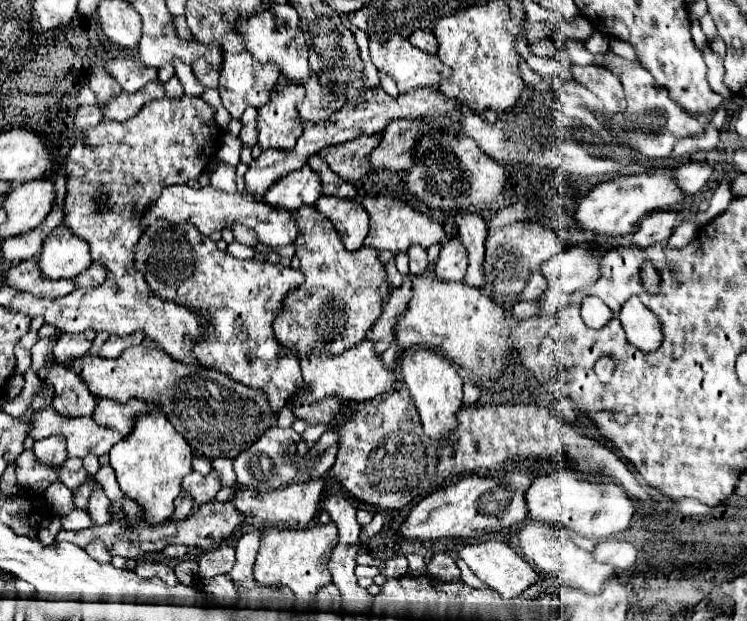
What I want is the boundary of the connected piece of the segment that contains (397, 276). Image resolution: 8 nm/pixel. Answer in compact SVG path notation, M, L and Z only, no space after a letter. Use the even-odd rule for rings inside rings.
M393 258L388 263L385 263L385 271L387 271L387 279L394 287L400 287L403 283L403 276L399 273Z

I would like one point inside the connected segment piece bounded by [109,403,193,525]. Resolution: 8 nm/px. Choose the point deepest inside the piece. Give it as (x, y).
(150, 462)

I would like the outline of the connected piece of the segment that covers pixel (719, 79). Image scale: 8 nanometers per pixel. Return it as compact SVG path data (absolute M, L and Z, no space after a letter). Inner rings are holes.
M705 49L705 51L703 51L703 57L705 57L705 63L707 63L707 67L709 67L709 71L707 71L709 85L715 87L715 91L717 91L719 95L723 95L725 99L729 99L729 87L725 87L725 83L723 83L725 67L721 65L721 59L719 59L717 55L713 55L711 49Z

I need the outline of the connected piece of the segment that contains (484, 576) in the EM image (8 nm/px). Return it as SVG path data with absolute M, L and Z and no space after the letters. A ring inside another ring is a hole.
M485 541L485 543L475 543L475 545L465 545L459 551L459 557L471 567L471 571L483 583L487 583L493 591L497 591L505 599L521 595L525 589L529 589L531 585L535 585L539 581L539 575L535 573L535 569L523 557L519 557L515 553L515 549L511 549L507 543L501 543L501 541Z

